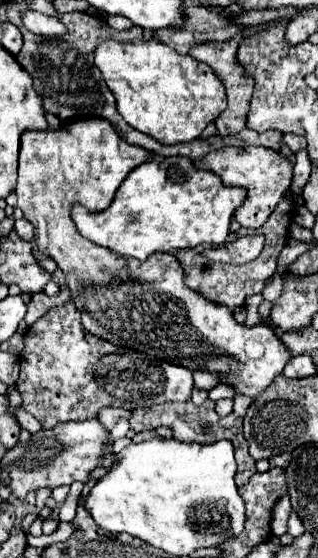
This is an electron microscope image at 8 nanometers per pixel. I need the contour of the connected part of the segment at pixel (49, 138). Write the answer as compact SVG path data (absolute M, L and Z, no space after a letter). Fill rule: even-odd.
M79 119L75 123L63 123L59 129L45 131L25 131L21 135L21 153L19 153L19 179L17 179L17 207L23 211L25 219L35 225L35 243L43 255L53 257L59 269L67 277L67 287L71 289L73 303L81 311L83 329L87 333L107 339L115 345L125 345L135 351L143 351L157 359L195 369L219 371L223 375L223 383L235 387L237 393L245 393L249 397L259 395L267 385L271 385L273 377L277 377L285 363L291 359L291 353L283 347L275 331L271 327L259 323L255 327L245 327L233 319L227 307L219 303L211 303L195 291L189 291L183 285L183 269L179 261L169 253L155 253L147 261L139 261L133 257L117 255L109 249L103 249L89 239L83 239L69 215L75 203L81 203L89 211L103 211L111 205L115 191L123 183L123 179L141 163L155 159L147 149L129 145L119 139L119 133L105 119ZM85 279L93 283L93 287L85 287Z

